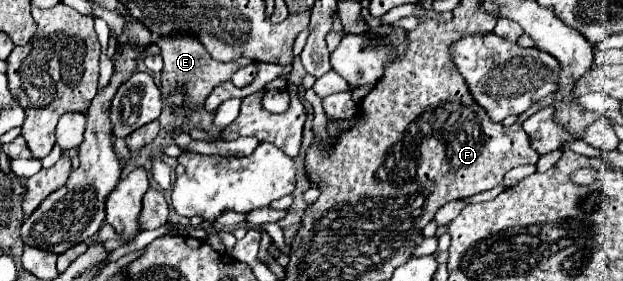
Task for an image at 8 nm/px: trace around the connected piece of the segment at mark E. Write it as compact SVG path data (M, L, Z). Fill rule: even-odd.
M187 34L175 36L175 38L159 38L159 48L161 48L163 62L165 62L163 90L171 92L171 90L175 90L175 86L179 86L181 92L183 92L183 98L193 106L201 106L217 84L221 84L225 80L231 80L231 76L239 68L249 64L249 60L245 60L245 58L235 60L235 62L227 62L227 64L217 62L211 56L207 56L207 52L199 44L199 40L195 40L193 36L187 36Z

